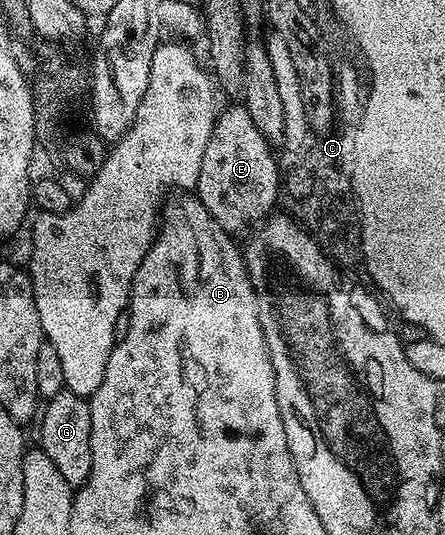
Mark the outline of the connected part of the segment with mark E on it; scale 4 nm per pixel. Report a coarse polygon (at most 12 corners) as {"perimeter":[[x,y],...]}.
{"perimeter":[[244,105],[217,114],[194,194],[233,237],[273,214],[282,167]]}

